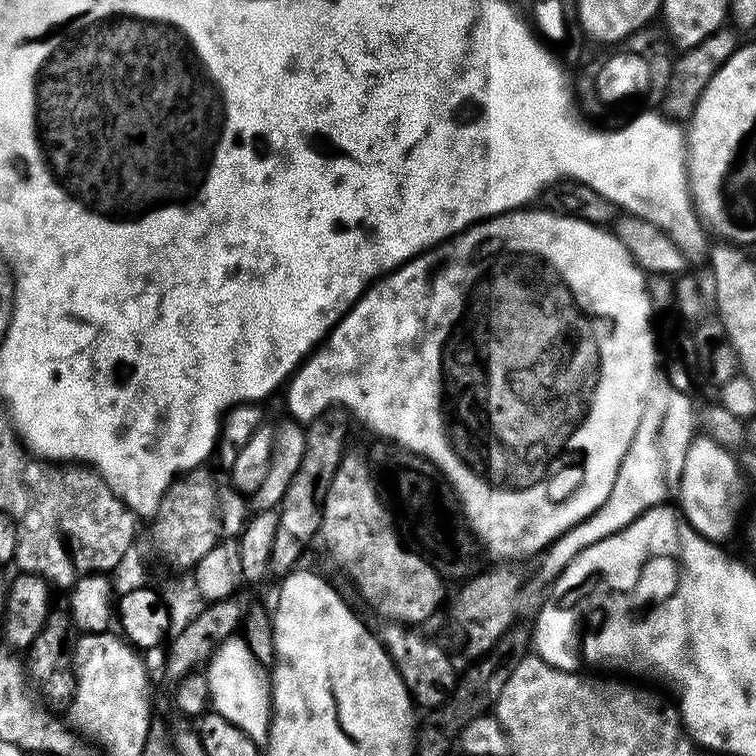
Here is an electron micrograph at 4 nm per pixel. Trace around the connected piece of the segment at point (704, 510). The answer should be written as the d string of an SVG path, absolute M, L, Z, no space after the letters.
M697 435L686 452L678 487L683 519L707 540L725 542L730 539L736 532L736 523L744 508L744 482L746 476L737 463L737 457L711 436Z

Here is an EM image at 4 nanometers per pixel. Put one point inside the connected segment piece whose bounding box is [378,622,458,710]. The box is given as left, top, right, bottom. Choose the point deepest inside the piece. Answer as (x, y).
(427, 671)

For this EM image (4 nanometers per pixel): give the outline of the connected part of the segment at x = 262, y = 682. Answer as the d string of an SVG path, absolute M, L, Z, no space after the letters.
M243 635L226 638L216 646L206 665L206 675L210 686L211 711L222 714L226 722L234 722L246 738L264 746L268 742L268 731L272 725L272 682L265 665L250 654Z

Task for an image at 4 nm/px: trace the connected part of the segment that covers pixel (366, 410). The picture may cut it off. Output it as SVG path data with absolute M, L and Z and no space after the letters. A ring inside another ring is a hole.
M513 210L503 216L481 220L451 240L445 240L443 244L401 264L395 272L377 279L367 292L360 295L356 305L333 326L326 343L292 373L286 385L288 412L292 415L289 417L295 423L307 426L339 406L349 413L352 411L378 435L401 444L401 449L414 452L435 464L455 488L467 527L476 531L475 539L483 550L485 548L490 555L497 556L500 562L520 562L516 560L544 552L560 535L594 514L606 502L623 456L635 431L639 429L647 396L658 376L656 336L652 333L654 313L648 297L648 281L615 231L556 210L528 211L532 210ZM536 256L544 260L549 278L560 280L560 292L536 292Z

